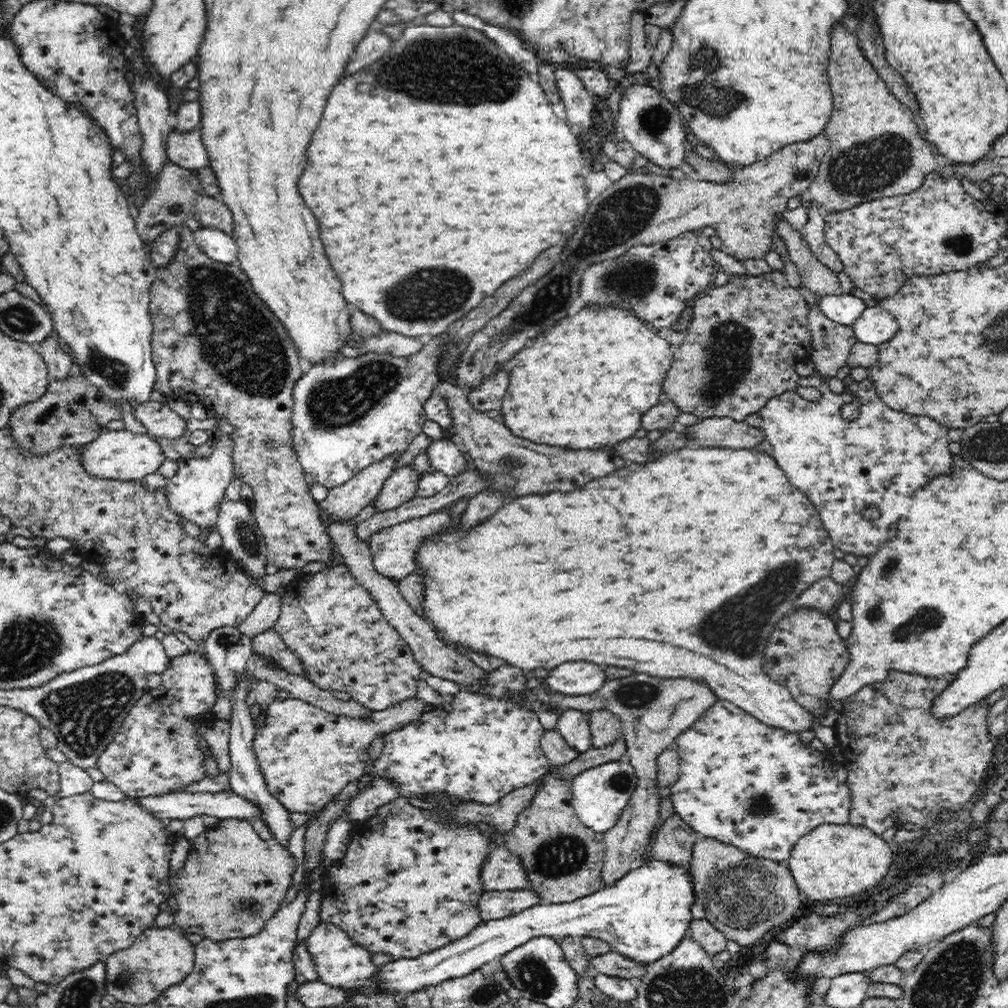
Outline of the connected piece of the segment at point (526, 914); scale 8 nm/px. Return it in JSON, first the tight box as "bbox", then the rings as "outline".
{"bbox":[377,859,695,993],"outline":[[[660,859],[646,860],[638,863],[626,876],[623,876],[616,884],[604,886],[602,890],[588,896],[578,898],[572,902],[560,904],[538,904],[532,908],[526,908],[518,915],[513,915],[499,920],[488,920],[480,923],[472,932],[461,936],[458,940],[450,941],[450,944],[442,945],[433,951],[422,953],[413,959],[398,959],[380,966],[380,974],[377,975],[377,986],[382,991],[413,993],[418,989],[432,987],[446,980],[460,978],[478,970],[482,964],[500,958],[507,952],[522,946],[527,940],[537,936],[566,937],[583,936],[599,938],[610,944],[612,951],[620,953],[634,961],[648,965],[655,960],[666,956],[681,943],[688,934],[689,925],[693,921],[692,904],[695,902],[694,880],[688,871],[688,866],[670,863]]]}

